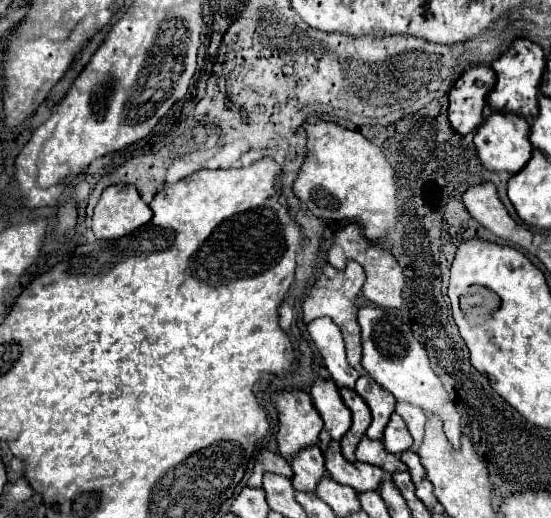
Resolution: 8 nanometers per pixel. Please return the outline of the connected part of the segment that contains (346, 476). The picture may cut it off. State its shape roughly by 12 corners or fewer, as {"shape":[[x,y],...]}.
{"shape":[[331,443],[325,453],[329,475],[357,493],[377,491],[385,471],[349,463]]}

